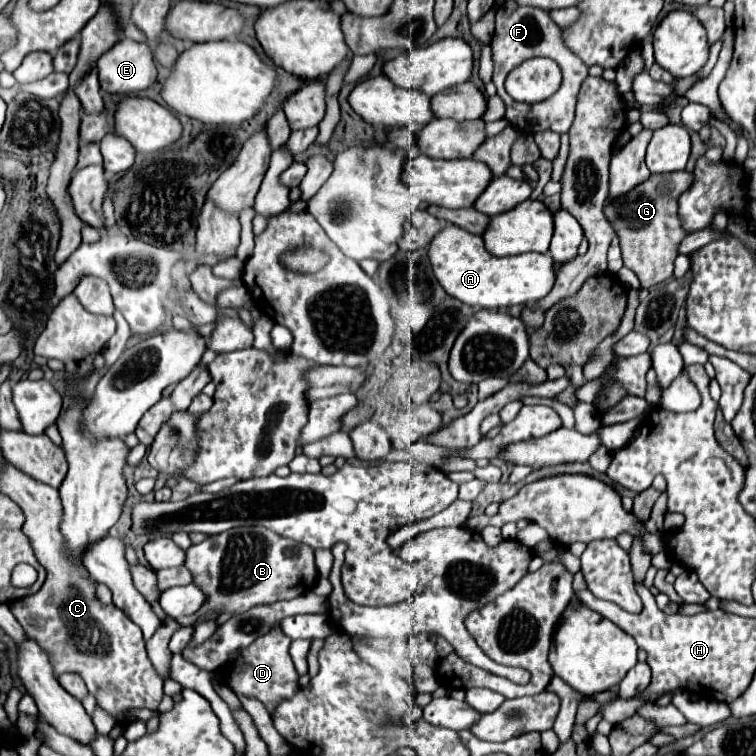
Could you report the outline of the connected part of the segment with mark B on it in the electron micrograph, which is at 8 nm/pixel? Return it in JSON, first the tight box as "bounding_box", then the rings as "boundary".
{"bounding_box":[184,527,318,625],"boundary":[[[236,527],[210,535],[206,541],[192,545],[186,551],[184,565],[192,571],[194,583],[208,595],[200,613],[186,617],[190,619],[188,625],[196,625],[204,613],[210,613],[210,609],[216,613],[244,613],[256,605],[294,599],[300,593],[310,591],[318,577],[314,551],[308,545],[282,537],[266,527]]]}

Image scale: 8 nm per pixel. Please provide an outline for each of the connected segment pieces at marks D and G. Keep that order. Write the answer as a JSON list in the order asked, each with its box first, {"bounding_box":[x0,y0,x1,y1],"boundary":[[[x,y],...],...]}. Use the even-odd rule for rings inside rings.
[{"bounding_box":[220,625,300,713],"boundary":[[[274,625],[264,637],[258,637],[252,645],[248,645],[246,649],[240,649],[240,653],[236,655],[234,661],[238,665],[242,665],[242,669],[228,673],[228,665],[226,665],[220,673],[220,681],[224,681],[224,685],[230,691],[234,691],[238,697],[244,695],[244,697],[254,697],[254,699],[262,701],[264,707],[268,709],[268,713],[272,713],[280,701],[292,697],[300,689],[298,673],[290,659],[288,647],[290,647],[290,637],[286,637],[282,633],[280,625]]]},{"bounding_box":[604,171,692,289],"boundary":[[[688,171],[650,175],[644,183],[636,185],[618,201],[606,201],[604,215],[620,239],[624,267],[636,273],[644,289],[672,277],[674,259],[678,255],[676,245],[680,243],[680,237],[686,235],[678,219],[676,201],[680,193],[688,189],[688,185],[692,185],[692,173]]]}]

